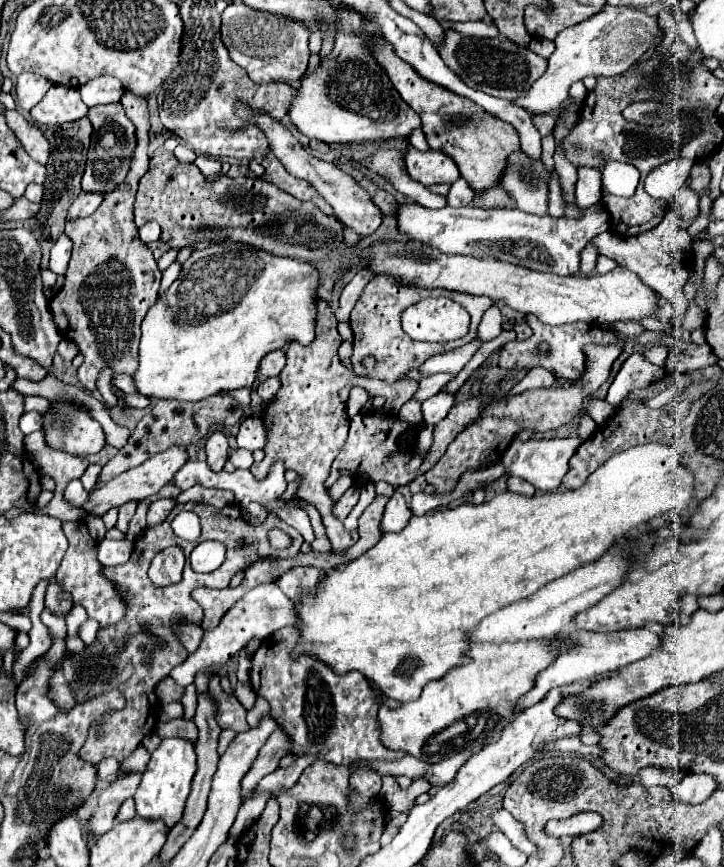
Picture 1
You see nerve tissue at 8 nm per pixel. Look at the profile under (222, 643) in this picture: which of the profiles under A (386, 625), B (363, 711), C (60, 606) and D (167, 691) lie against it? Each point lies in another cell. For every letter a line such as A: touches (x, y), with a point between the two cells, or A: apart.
A: touches (298, 613)
B: touches (280, 628)
C: apart
D: touches (175, 681)

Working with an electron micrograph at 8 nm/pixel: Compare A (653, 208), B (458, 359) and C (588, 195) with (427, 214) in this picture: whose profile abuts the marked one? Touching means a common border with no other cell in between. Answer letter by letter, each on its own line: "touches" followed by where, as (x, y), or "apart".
A: touches (608, 214)
B: apart
C: touches (591, 205)

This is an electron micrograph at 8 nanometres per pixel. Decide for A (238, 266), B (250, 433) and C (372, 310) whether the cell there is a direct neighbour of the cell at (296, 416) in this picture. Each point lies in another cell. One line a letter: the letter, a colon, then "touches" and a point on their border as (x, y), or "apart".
A: touches (314, 330)
B: touches (265, 431)
C: touches (375, 377)

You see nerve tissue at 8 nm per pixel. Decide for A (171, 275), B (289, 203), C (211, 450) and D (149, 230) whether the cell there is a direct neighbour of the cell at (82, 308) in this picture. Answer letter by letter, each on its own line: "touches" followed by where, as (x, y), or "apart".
A: touches (159, 285)
B: touches (137, 191)
C: apart
D: touches (139, 237)

